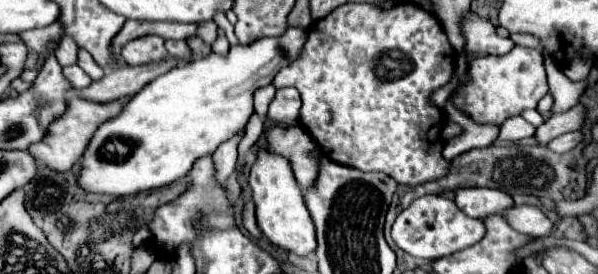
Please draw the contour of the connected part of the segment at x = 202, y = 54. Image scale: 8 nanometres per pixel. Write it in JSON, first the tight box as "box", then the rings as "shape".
{"box":[187,36,212,58],"shape":[[[193,36],[187,40],[188,46],[190,46],[190,50],[196,54],[196,58],[206,58],[212,50],[210,50],[210,46],[208,44],[204,44],[202,42],[202,38],[198,36]]]}

